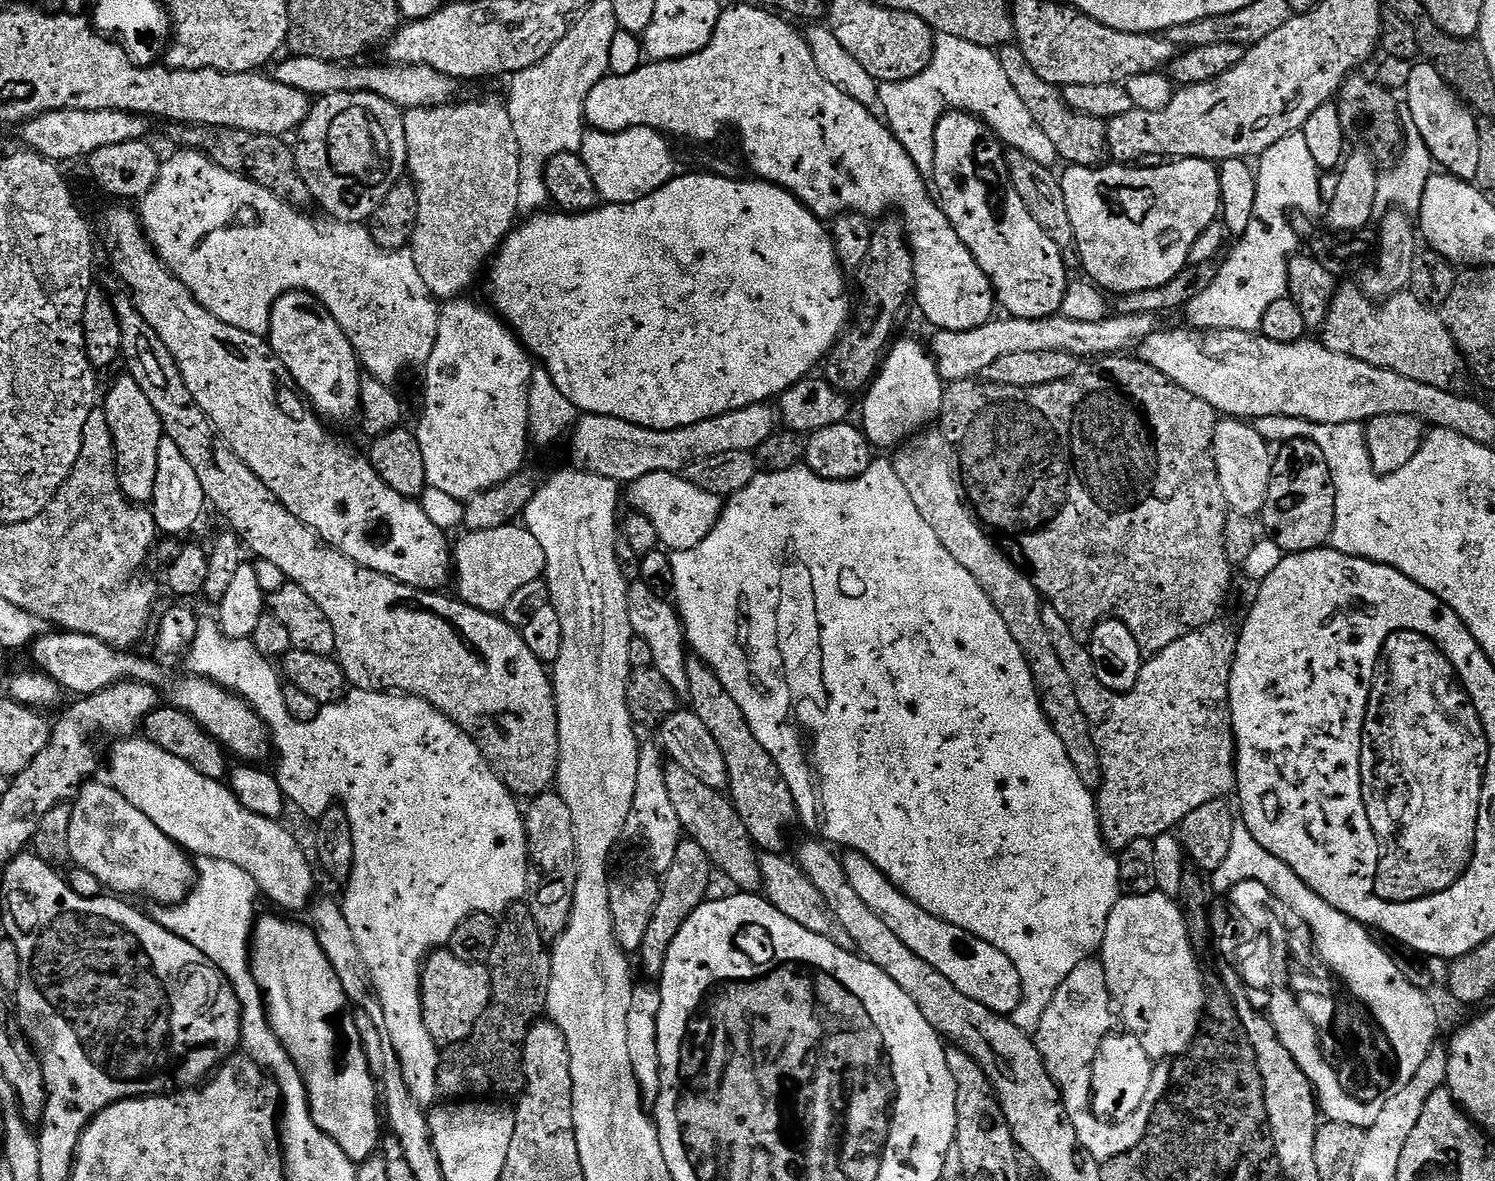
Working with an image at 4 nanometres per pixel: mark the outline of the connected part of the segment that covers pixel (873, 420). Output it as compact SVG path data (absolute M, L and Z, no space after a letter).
M900 340L887 349L886 355L863 397L868 409L864 412L862 431L873 449L895 449L909 436L927 429L940 415L944 401L945 381L941 380L935 359L929 349L916 340Z

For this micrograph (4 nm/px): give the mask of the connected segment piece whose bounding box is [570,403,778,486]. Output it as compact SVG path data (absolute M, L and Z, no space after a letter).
M771 403L746 406L733 412L718 414L714 418L706 418L702 422L694 422L694 426L682 426L674 430L643 428L637 424L622 422L622 418L584 414L577 419L570 432L570 437L572 436L571 463L585 472L593 472L627 486L633 480L642 478L646 474L683 473L691 464L702 462L702 458L714 458L714 454L730 454L730 450L755 453L756 448L762 446L762 442L766 442L766 438L770 438L777 428L778 416Z

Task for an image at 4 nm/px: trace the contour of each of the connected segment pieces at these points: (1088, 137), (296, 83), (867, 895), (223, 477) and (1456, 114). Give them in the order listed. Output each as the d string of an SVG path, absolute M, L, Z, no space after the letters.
M1015 43L1005 44L999 49L998 55L1002 62L1002 71L1006 73L1006 78L1010 78L1014 90L1018 90L1018 98L1026 102L1026 110L1034 114L1034 122L1042 126L1042 131L1046 133L1046 138L1054 145L1057 157L1068 166L1078 168L1094 168L1105 163L1108 156L1108 126L1103 119L1089 116L1084 112L1075 112L1069 106L1063 95L1040 96L1036 100L1036 88L1045 87L1044 80L1034 74L1030 62L1026 62L1026 54Z
M289 55L276 69L270 72L272 79L282 86L294 86L298 90L308 93L309 97L319 98L328 96L332 92L373 92L390 102L394 102L401 110L409 108L422 108L425 106L439 106L449 103L458 88L457 81L451 80L449 76L438 74L438 70L430 70L426 66L414 66L405 64L403 66L387 66L388 68L352 68L356 66L345 66L340 62L329 62L318 58L306 58L305 56Z
M845 851L842 863L846 878L850 878L850 886L854 886L858 898L862 898L862 902L866 902L866 906L870 906L870 910L874 910L874 914L878 914L878 918L882 918L882 922L886 922L886 926L894 930L894 935L903 944L910 946L910 950L914 950L918 958L922 958L922 962L930 962L930 966L938 970L942 978L950 978L950 983L962 990L966 998L982 1002L982 1006L994 1010L1000 1016L1008 1016L1019 1006L1018 970L1014 970L1014 962L1010 962L1010 958L1006 958L1002 950L922 910L922 906L918 906L909 896L902 894L902 890L891 884L886 874L882 874L882 870L878 870L878 866L874 866L874 862L870 862L870 858L866 858L861 852Z
M120 291L120 293L115 293L112 296L112 310L116 313L116 321L122 334L120 354L122 364L128 367L125 368L127 375L132 376L134 382L138 382L138 386L146 394L146 399L150 401L150 406L154 406L154 414L158 414L158 418L162 422L166 439L174 442L174 446L178 446L178 450L182 450L182 455L185 456L186 462L190 462L194 474L198 477L198 483L201 484L204 491L204 499L210 505L211 511L213 508L228 523L225 525L235 532L240 543L249 553L250 551L253 552L253 557L256 560L265 560L273 566L279 566L282 574L286 574L289 582L297 584L302 590L306 590L306 594L310 598L314 598L314 602L318 602L318 610L322 610L322 614L326 614L326 619L334 630L334 638L336 639L334 656L335 659L340 661L340 669L344 672L345 681L352 688L361 688L367 692L399 692L401 694L411 694L422 698L426 702L430 702L430 706L434 706L442 714L446 714L446 718L450 718L477 744L480 748L480 753L484 755L488 765L495 770L500 781L512 791L513 796L517 798L531 798L539 796L541 792L549 791L553 787L556 778L556 764L560 760L560 735L558 734L558 722L556 721L556 698L552 695L552 677L549 669L538 658L534 658L533 652L530 651L530 646L526 646L523 631L510 626L499 615L483 612L477 608L472 608L468 604L463 604L459 598L453 598L451 595L449 595L450 597L444 596L448 594L441 594L439 591L426 592L423 588L411 588L402 582L390 579L386 574L378 574L366 566L357 566L353 560L346 558L346 554L342 554L336 548L329 546L321 536L316 535L311 528L307 528L297 516L290 514L290 510L286 510L286 506L282 506L282 502L278 502L278 498L274 498L274 494L270 494L266 482L262 482L258 478L258 474L254 474L254 470L250 470L250 466L246 466L246 462L242 462L242 458L238 458L238 454L231 452L227 444L220 439L216 429L209 422L208 415L201 410L198 402L194 402L194 394L190 394L190 390L186 386L186 382L182 378L174 358L170 354L170 350L164 345L162 338L158 338L156 331L150 327L150 322L146 322L146 318L142 318L142 314L134 306L131 295L127 291Z
M1415 63L1406 82L1406 103L1424 138L1433 161L1451 166L1449 173L1459 180L1475 181L1479 163L1478 120L1432 64Z

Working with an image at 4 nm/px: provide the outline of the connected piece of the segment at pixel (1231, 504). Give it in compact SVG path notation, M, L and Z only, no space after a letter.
M1235 418L1217 419L1212 442L1212 457L1214 466L1218 466L1218 482L1222 482L1222 494L1226 494L1226 502L1231 511L1253 518L1259 517L1263 513L1274 459L1273 449L1268 448L1271 448L1269 441L1261 438L1251 423Z

